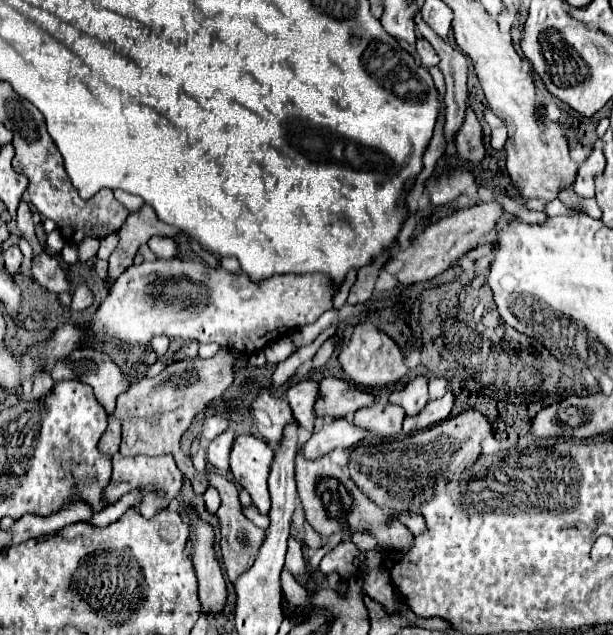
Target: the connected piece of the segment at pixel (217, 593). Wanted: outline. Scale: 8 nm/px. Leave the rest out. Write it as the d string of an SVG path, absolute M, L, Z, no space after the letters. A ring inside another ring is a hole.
M187 506L187 516L191 520L191 532L193 532L193 566L199 580L199 602L201 602L201 614L215 616L223 610L227 602L227 586L225 578L219 566L219 560L215 556L215 534L213 526L205 520L201 520L199 512L193 506Z

